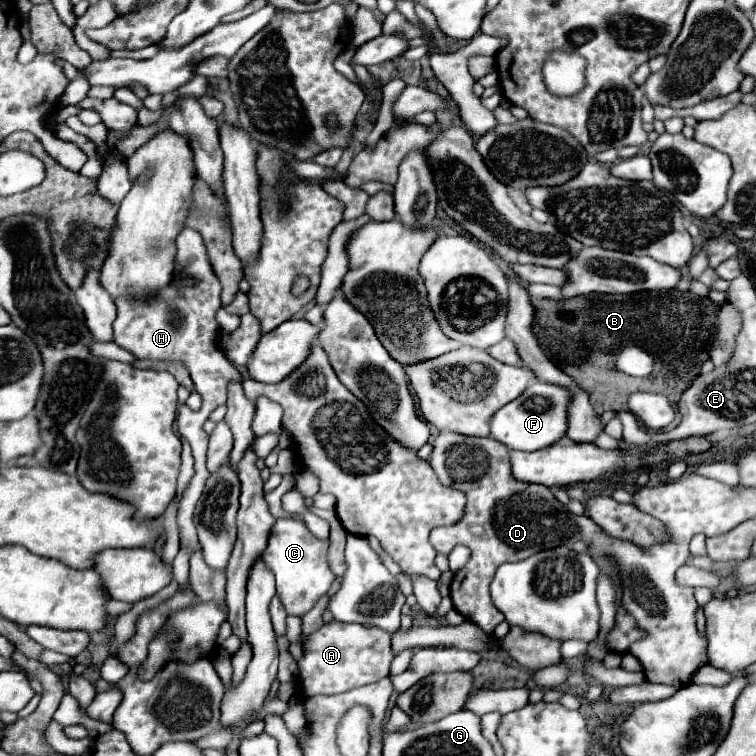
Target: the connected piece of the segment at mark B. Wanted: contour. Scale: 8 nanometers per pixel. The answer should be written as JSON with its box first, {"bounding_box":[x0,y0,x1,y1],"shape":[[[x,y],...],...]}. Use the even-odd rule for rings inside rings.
{"bounding_box":[532,291,720,415],"shape":[[[648,291],[648,293],[632,293],[632,295],[580,295],[566,301],[552,301],[552,299],[532,299],[532,305],[536,309],[536,317],[532,323],[534,335],[538,335],[538,341],[548,355],[562,371],[588,391],[590,403],[598,415],[604,411],[626,411],[626,401],[636,391],[652,391],[662,393],[670,399],[672,405],[678,403],[680,395],[690,387],[692,379],[700,373],[702,361],[708,357],[708,343],[712,343],[712,319],[716,319],[716,311],[720,305],[712,303],[706,297],[696,297],[688,291]],[[616,343],[624,345],[636,345],[644,347],[654,357],[654,373],[646,379],[632,379],[622,373],[618,373],[612,363],[594,361],[592,367],[588,367],[588,355],[592,353],[608,353],[614,355]]]}

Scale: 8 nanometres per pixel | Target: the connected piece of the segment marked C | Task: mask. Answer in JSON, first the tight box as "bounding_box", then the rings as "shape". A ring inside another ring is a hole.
{"bounding_box":[264,519,336,617],"shape":[[[278,519],[270,531],[264,565],[276,575],[276,595],[288,615],[302,617],[328,593],[336,575],[328,565],[328,541],[314,537],[302,521]]]}

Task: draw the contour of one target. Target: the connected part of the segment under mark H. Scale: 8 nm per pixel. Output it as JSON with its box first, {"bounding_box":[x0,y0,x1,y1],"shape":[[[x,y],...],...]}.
{"bounding_box":[114,229,242,585],"shape":[[[184,229],[180,231],[180,235],[176,237],[176,263],[178,267],[182,267],[188,275],[192,275],[198,283],[194,287],[176,287],[174,283],[170,283],[168,287],[164,287],[150,303],[134,303],[130,299],[116,299],[116,307],[118,307],[118,315],[114,321],[114,343],[118,343],[120,347],[128,349],[130,353],[134,353],[138,359],[178,359],[186,365],[186,369],[190,371],[192,383],[194,383],[194,391],[202,397],[202,409],[200,411],[190,411],[188,407],[180,407],[178,413],[178,431],[180,435],[184,435],[192,447],[192,455],[196,459],[194,469],[196,475],[192,477],[182,501],[180,501],[180,509],[178,509],[178,529],[180,529],[180,551],[172,563],[172,573],[174,579],[182,585],[188,581],[188,559],[192,555],[192,551],[200,549],[198,537],[196,537],[196,527],[192,525],[192,511],[196,501],[202,497],[202,489],[208,477],[206,471],[206,455],[208,449],[208,435],[203,431],[203,425],[208,415],[226,403],[226,395],[228,395],[228,385],[232,383],[232,379],[240,379],[242,375],[238,373],[238,369],[226,359],[226,355],[222,353],[222,349],[218,347],[218,335],[220,335],[220,327],[216,321],[216,311],[222,307],[220,303],[220,281],[216,279],[212,265],[208,261],[204,243],[202,243],[202,235],[196,229]]]}

